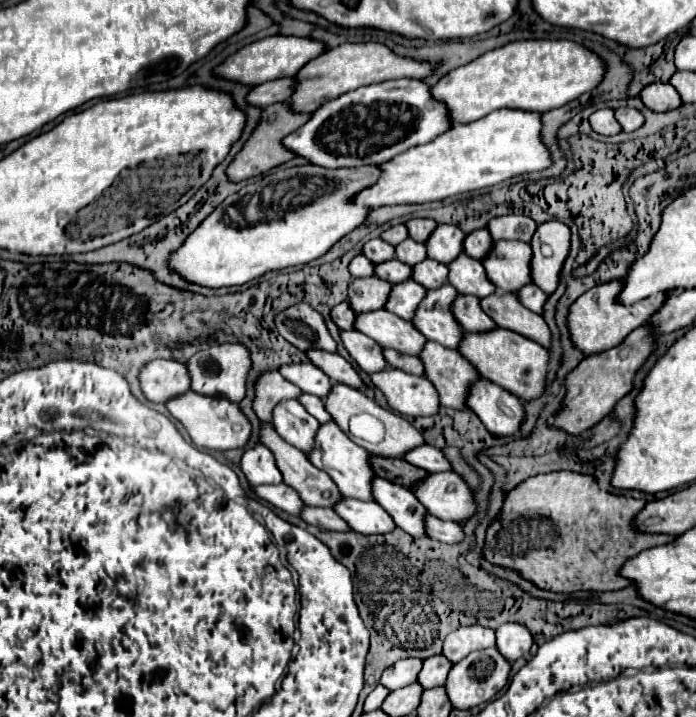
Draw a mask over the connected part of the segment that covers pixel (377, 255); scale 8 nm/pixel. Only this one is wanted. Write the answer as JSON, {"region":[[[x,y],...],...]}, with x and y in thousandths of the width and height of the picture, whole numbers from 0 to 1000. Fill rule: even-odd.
{"region":[[[530,333],[524,342],[522,342],[522,356],[533,364],[533,367],[550,367],[550,364],[559,364],[568,358],[568,344],[547,336],[547,333]]]}

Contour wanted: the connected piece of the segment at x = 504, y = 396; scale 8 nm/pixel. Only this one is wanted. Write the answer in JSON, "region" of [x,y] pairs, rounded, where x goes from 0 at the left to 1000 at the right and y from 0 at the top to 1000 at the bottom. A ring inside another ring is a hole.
{"region":[[[700,529],[677,534],[668,568],[677,570],[708,607],[734,607],[754,582],[746,554]]]}

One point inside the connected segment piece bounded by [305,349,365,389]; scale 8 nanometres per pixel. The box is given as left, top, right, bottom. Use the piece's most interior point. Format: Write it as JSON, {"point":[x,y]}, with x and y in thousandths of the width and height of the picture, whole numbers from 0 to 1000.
{"point":[480,510]}

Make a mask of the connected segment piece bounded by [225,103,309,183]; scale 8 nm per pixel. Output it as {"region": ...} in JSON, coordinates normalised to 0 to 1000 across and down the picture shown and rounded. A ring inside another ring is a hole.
{"region":[[[398,144],[398,146],[378,149],[372,174],[364,180],[361,191],[349,199],[349,205],[338,216],[338,222],[326,230],[326,236],[323,236],[326,250],[335,252],[335,255],[341,255],[341,252],[349,252],[349,250],[358,250],[358,247],[366,247],[366,244],[378,244],[378,241],[389,238],[392,233],[401,233],[404,227],[412,227],[415,222],[421,222],[421,213],[415,213],[412,208],[404,208],[404,191],[409,191],[418,183],[430,180],[430,174],[438,172],[441,166],[444,166],[444,160],[427,160],[427,158],[421,158],[412,149],[412,144]]]}

